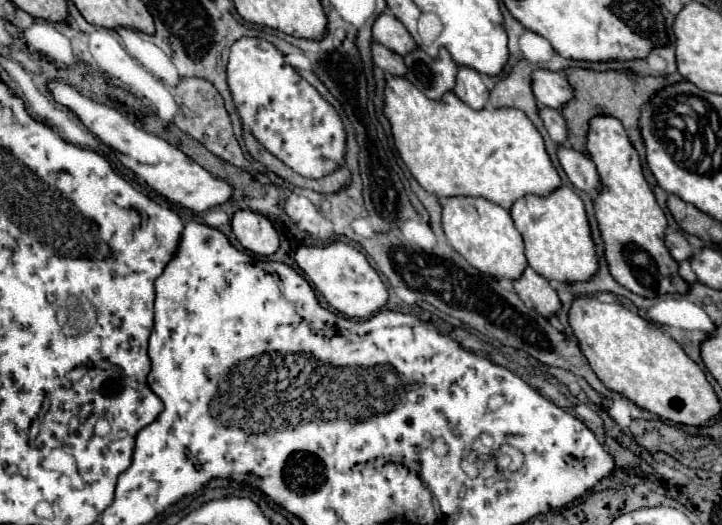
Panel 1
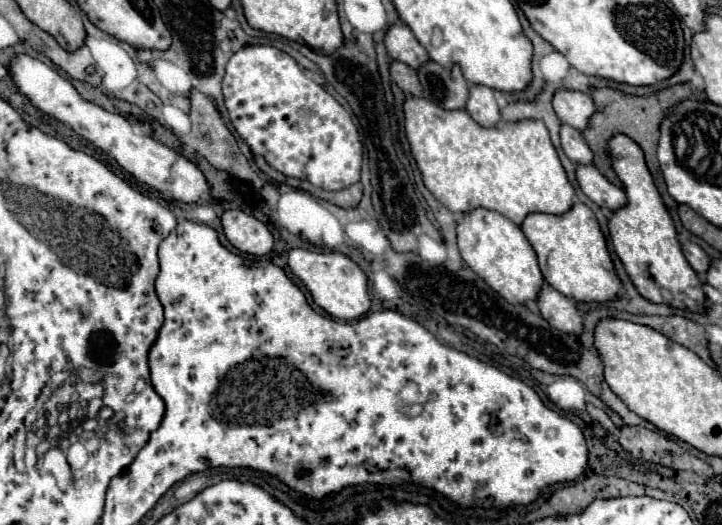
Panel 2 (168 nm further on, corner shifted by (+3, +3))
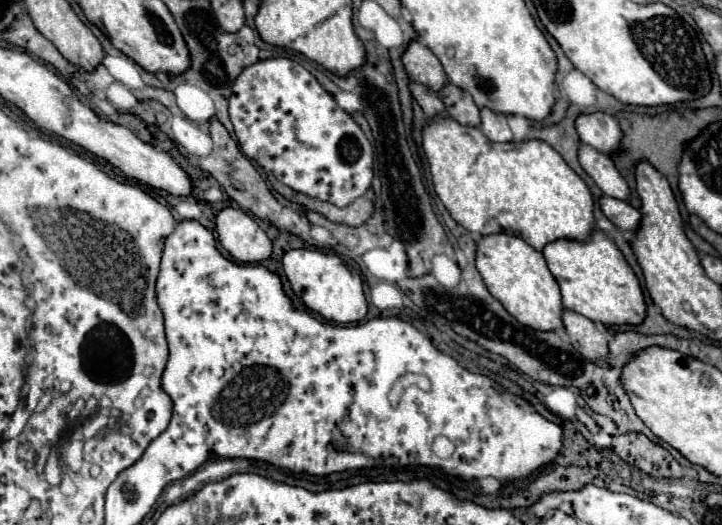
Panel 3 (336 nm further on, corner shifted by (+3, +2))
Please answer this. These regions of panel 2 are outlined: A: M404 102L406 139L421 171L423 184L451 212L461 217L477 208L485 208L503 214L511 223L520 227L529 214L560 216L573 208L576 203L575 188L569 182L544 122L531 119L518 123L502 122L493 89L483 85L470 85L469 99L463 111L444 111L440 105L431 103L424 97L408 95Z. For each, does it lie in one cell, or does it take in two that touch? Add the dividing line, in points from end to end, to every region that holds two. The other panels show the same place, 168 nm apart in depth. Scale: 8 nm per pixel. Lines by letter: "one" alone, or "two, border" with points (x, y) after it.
A: two, border (465, 109), (477, 123), (484, 127), (492, 127), (499, 121), (501, 122)

